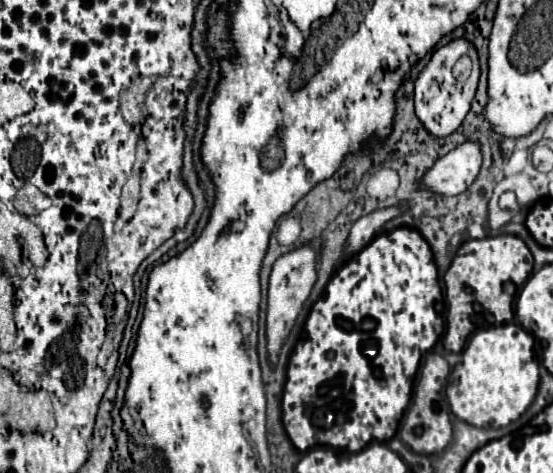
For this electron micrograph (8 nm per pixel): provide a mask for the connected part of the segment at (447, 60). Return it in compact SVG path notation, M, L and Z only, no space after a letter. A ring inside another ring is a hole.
M454 40L442 48L438 48L428 66L424 68L422 76L415 82L414 87L414 106L418 118L424 122L424 128L432 134L432 136L450 136L466 118L468 110L470 110L470 102L476 94L476 86L478 86L478 78L480 78L480 64L478 64L478 54L474 50L474 46L466 40ZM468 56L472 60L472 72L470 76L460 82L452 76L452 66L462 58Z

